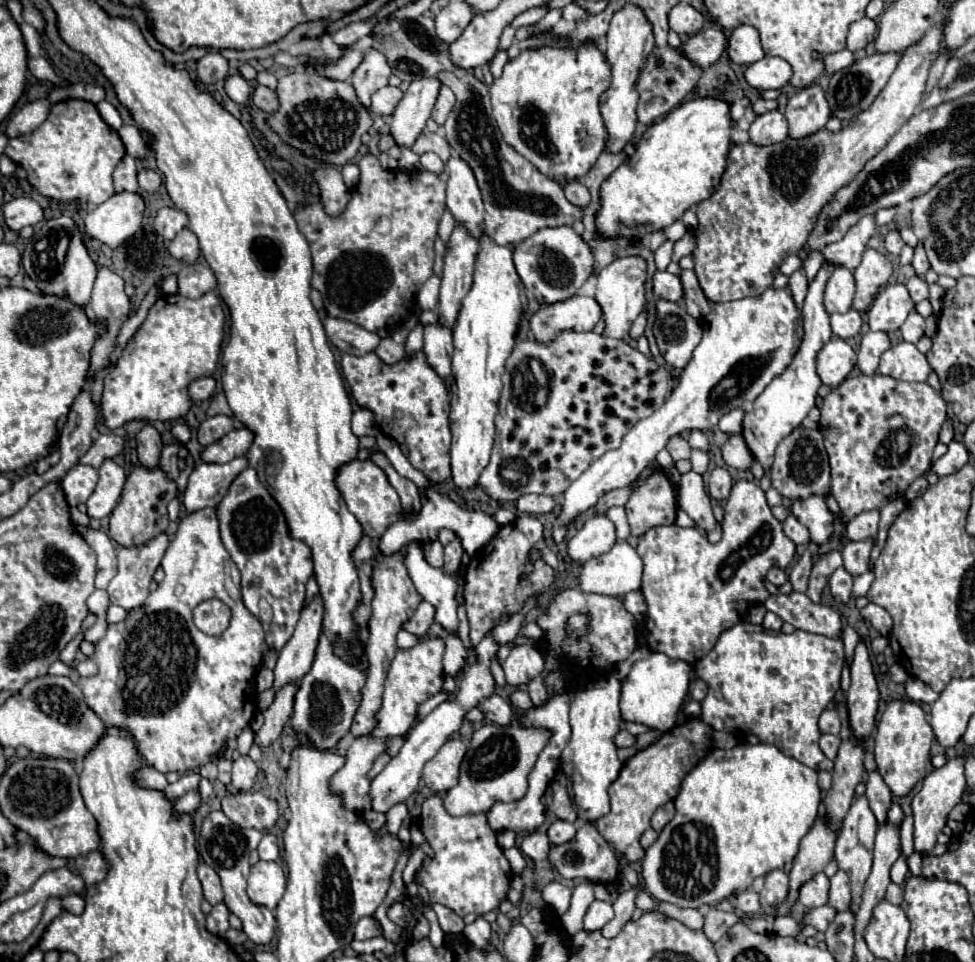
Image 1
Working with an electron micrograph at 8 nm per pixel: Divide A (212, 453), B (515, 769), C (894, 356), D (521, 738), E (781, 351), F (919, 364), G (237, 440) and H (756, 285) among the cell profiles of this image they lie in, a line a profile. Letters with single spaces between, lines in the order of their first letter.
A G
B D
C F
E
H

